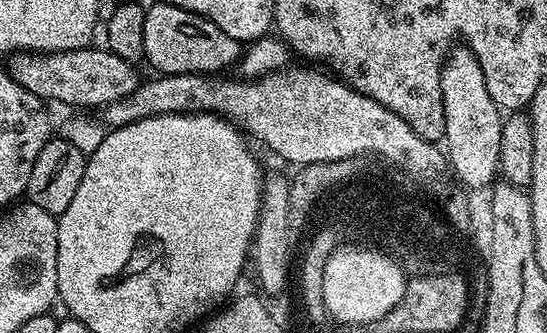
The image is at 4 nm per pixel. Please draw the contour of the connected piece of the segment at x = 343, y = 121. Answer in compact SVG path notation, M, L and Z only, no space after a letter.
M293 64L262 77L236 78L237 80L221 80L225 78L204 73L169 76L161 74L152 77L153 80L142 81L127 98L105 105L101 110L101 120L108 129L112 130L130 125L131 122L143 118L162 116L167 113L212 112L214 115L221 115L232 121L252 139L257 138L267 150L275 146L273 154L278 159L282 154L285 154L285 157L295 158L295 160L347 159L353 152L373 148L373 150L382 152L386 163L392 167L401 164L407 170L413 170L425 176L435 174L441 168L441 163L447 159L444 151L434 141L423 139L421 135L415 134L411 126L407 125L399 114L375 102L374 99L358 91L352 85L333 76L329 78L319 70L311 69L314 67L305 67L309 68L301 68Z

